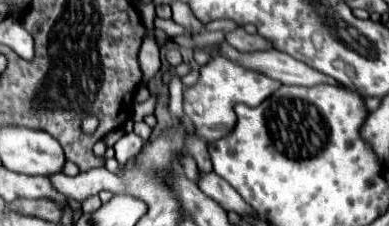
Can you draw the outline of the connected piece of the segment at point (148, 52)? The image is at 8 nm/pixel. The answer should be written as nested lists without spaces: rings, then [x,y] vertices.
[[[150,29],[142,41],[142,47],[138,53],[138,63],[140,63],[140,71],[142,71],[140,85],[146,87],[146,83],[160,71],[160,51],[158,51],[158,41],[154,37],[154,29]]]

